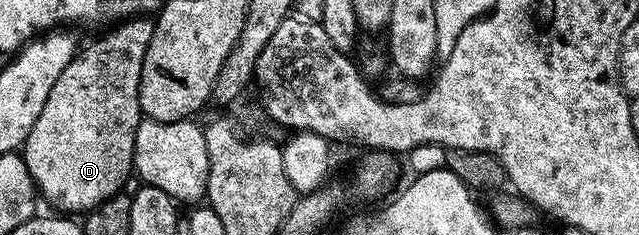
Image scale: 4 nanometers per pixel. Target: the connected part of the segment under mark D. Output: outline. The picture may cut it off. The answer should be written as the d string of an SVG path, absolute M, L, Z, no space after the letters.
M131 17L115 31L110 31L95 47L90 47L87 51L79 50L75 54L74 60L71 61L64 69L64 73L60 73L60 77L56 77L56 85L52 85L52 93L48 93L48 101L44 101L44 109L40 109L40 117L36 117L36 125L32 125L32 129L28 133L25 143L20 148L22 160L26 162L28 173L32 177L37 194L42 195L51 203L51 208L57 209L62 213L85 213L94 207L98 207L106 199L119 194L123 190L122 187L126 183L126 178L131 178L134 170L134 146L136 145L136 129L142 122L144 116L140 109L140 69L144 65L144 53L148 41L152 41L152 33L154 32L154 23L146 20L146 17Z

